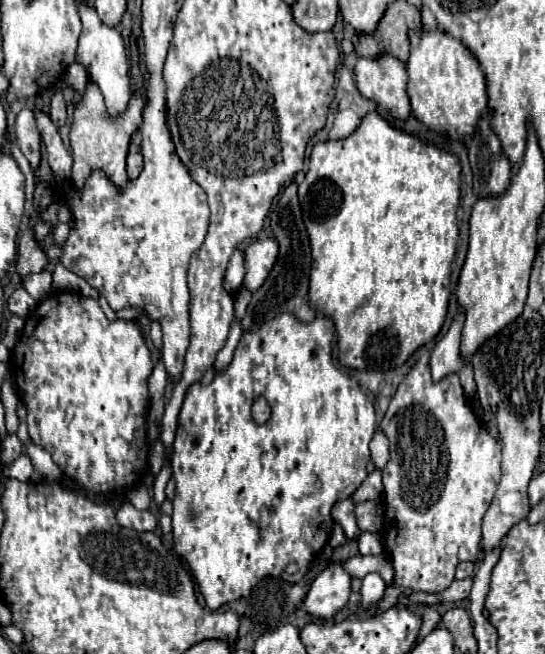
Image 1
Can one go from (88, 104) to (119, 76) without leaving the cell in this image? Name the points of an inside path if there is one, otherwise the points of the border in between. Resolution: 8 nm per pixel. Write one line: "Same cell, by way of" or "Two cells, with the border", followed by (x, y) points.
Two cells, with the border (90, 80), (96, 82), (99, 86), (108, 114), (112, 116), (120, 115), (127, 108), (130, 101), (130, 63), (128, 52)

